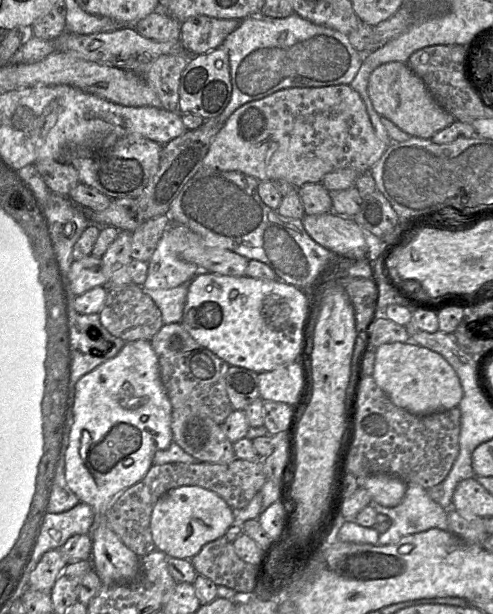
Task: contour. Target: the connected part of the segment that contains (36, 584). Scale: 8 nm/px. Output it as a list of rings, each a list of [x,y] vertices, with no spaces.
[[[61,549],[50,550],[42,556],[29,579],[29,587],[50,593],[58,576],[68,565]]]

